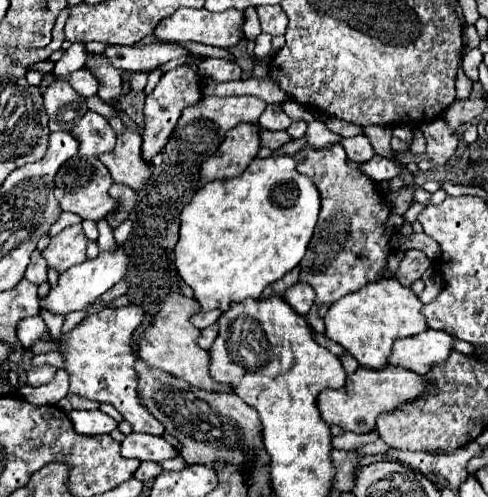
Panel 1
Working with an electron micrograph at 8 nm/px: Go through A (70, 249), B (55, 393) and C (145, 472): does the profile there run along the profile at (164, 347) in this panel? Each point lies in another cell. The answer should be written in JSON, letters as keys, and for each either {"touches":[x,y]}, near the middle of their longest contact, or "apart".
{"A":"apart","B":"apart","C":"apart"}

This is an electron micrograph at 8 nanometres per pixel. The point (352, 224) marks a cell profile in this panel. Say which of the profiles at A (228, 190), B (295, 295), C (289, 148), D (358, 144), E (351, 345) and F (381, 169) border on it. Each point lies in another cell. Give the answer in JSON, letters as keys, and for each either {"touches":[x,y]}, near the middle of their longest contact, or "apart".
{"A":{"touches":[319,204]},"B":{"touches":[311,286]},"C":{"touches":[299,150]},"D":{"touches":[347,157]},"E":{"touches":[355,290]},"F":{"touches":[368,175]}}

